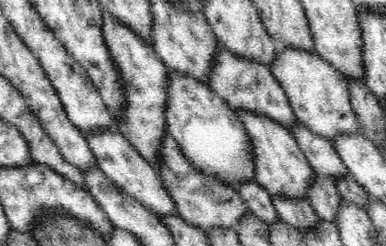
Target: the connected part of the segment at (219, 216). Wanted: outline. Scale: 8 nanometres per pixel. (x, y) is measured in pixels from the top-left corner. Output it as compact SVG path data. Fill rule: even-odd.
M166 132L162 138L162 158L158 172L174 204L178 207L178 213L190 226L201 229L213 227L231 228L250 211L246 201L240 197L237 189L233 189L223 181L200 172L186 158L177 140Z

